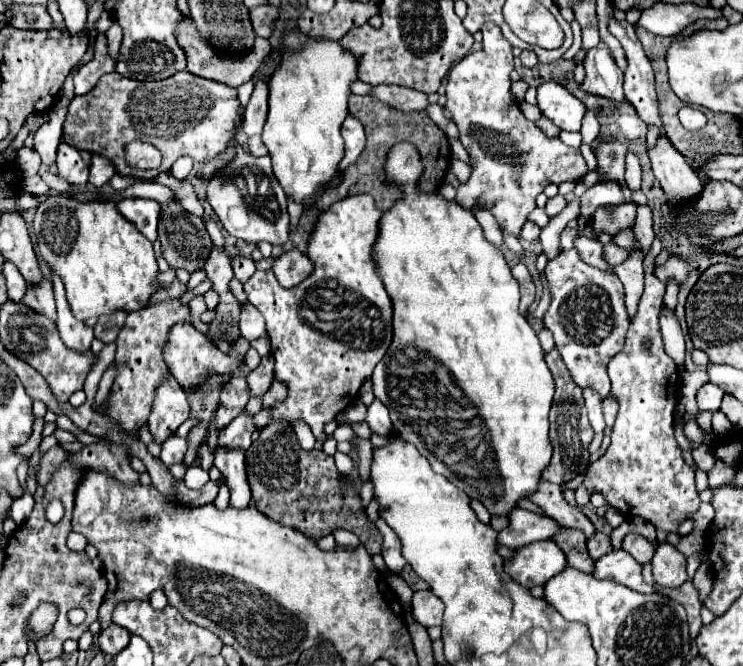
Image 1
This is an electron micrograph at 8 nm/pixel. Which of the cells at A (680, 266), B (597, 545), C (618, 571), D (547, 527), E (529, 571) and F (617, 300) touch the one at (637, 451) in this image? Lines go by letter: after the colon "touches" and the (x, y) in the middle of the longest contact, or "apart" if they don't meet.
A: touches (657, 276)
B: apart
C: apart
D: apart
E: apart
F: touches (614, 356)

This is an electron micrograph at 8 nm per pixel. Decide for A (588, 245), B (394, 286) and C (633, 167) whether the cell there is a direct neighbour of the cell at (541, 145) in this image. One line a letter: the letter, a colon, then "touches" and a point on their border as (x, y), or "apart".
A: apart
B: touches (462, 206)
C: apart

